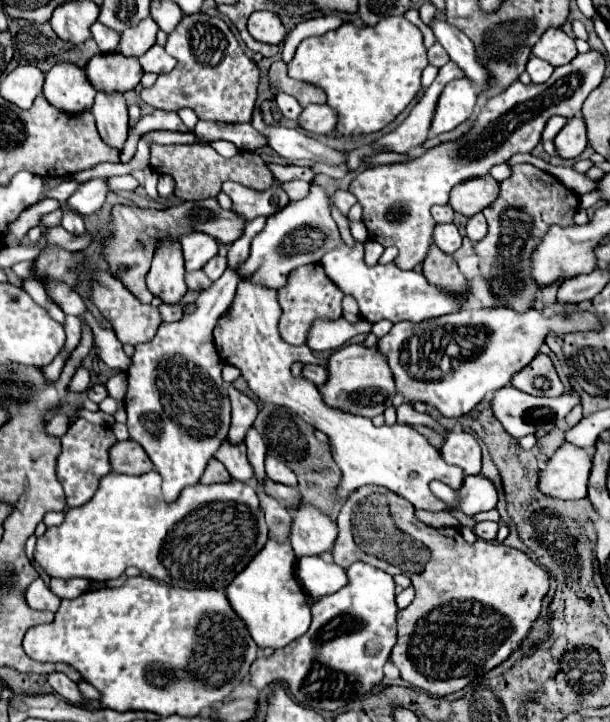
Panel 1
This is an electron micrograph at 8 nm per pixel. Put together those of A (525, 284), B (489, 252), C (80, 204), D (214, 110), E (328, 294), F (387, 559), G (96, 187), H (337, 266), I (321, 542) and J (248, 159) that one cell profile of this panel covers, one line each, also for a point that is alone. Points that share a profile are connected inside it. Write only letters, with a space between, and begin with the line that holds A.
A B
C G
D
E
F
H
I
J

